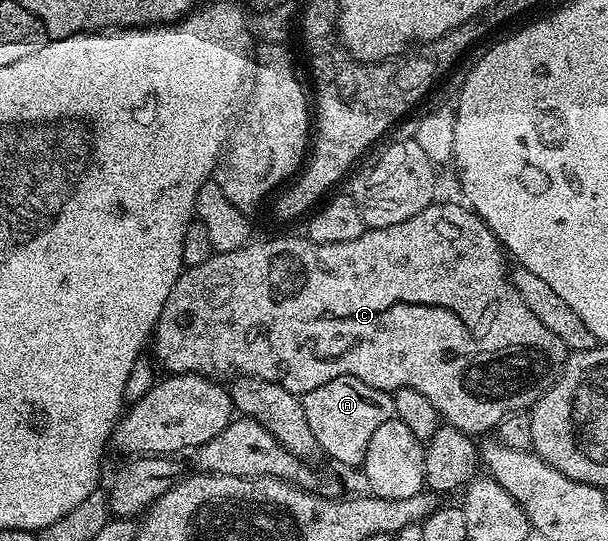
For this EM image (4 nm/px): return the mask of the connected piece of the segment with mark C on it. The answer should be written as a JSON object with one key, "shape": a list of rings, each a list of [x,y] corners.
{"shape":[[[433,203],[420,210],[420,214],[404,222],[396,222],[396,226],[363,230],[360,238],[352,238],[352,242],[317,244],[306,239],[305,235],[298,234],[254,243],[247,243],[245,248],[237,248],[231,252],[219,252],[210,256],[208,262],[200,262],[200,266],[186,268],[176,286],[172,286],[172,294],[168,294],[164,310],[160,310],[158,325],[154,327],[152,337],[153,359],[160,368],[162,363],[163,373],[200,372],[204,376],[213,377],[214,367],[222,372],[231,368],[234,374],[278,383],[284,390],[295,394],[316,390],[316,386],[324,386],[324,382],[332,382],[332,378],[355,376],[360,378],[360,382],[368,382],[368,386],[391,394],[401,388],[417,390],[424,394],[424,398],[428,398],[428,402],[432,402],[432,406],[436,406],[445,423],[477,437],[478,432],[486,432],[489,428],[490,431],[497,429],[505,416],[533,408],[535,402],[553,386],[554,379],[562,373],[566,364],[568,349],[564,342],[560,342],[560,338],[556,338],[556,334],[552,334],[552,330],[548,330],[548,326],[544,326],[544,322],[540,322],[540,318],[536,318],[532,310],[528,310],[513,279],[508,275],[508,268],[506,272],[507,257],[502,245],[489,226],[467,205]]]}

